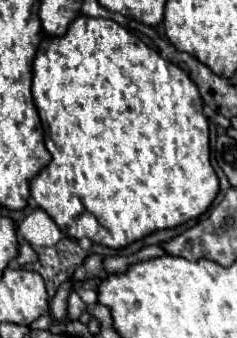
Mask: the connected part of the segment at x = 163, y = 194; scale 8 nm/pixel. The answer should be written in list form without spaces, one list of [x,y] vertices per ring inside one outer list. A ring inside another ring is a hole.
[[[77,16],[69,24],[69,28],[63,36],[45,38],[39,44],[37,56],[33,62],[33,100],[35,100],[37,112],[41,116],[41,124],[45,130],[45,146],[51,152],[51,162],[31,180],[31,198],[37,202],[39,208],[43,208],[57,222],[57,226],[69,238],[79,240],[85,236],[85,238],[89,238],[97,244],[109,246],[109,248],[123,248],[123,246],[151,234],[153,230],[173,228],[191,218],[197,218],[215,200],[215,196],[219,192],[219,180],[209,162],[209,122],[203,114],[203,100],[199,96],[197,84],[191,80],[187,70],[161,58],[137,34],[123,28],[115,20]]]

